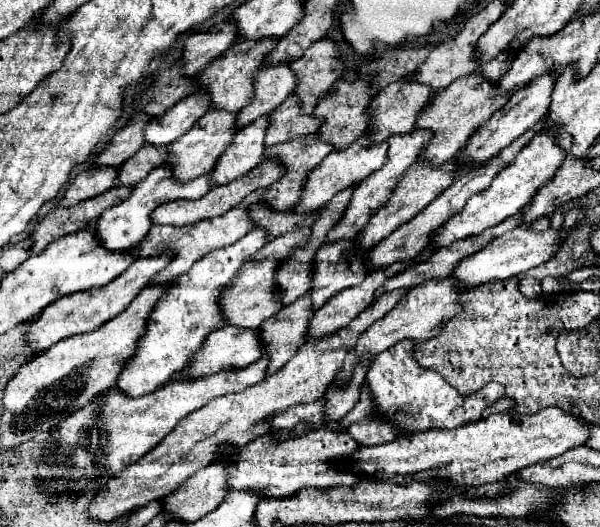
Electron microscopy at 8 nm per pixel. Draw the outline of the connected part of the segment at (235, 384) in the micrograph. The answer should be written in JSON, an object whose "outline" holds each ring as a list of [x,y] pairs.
{"outline":[[[262,356],[258,362],[252,362],[252,366],[246,368],[228,368],[220,370],[216,374],[210,374],[206,378],[194,378],[194,380],[174,380],[162,386],[162,390],[156,390],[154,394],[146,394],[140,398],[126,396],[126,392],[114,388],[104,394],[104,406],[100,412],[100,418],[94,422],[94,428],[106,430],[108,432],[108,450],[104,452],[104,462],[102,464],[102,474],[100,478],[106,476],[116,476],[122,470],[126,470],[130,464],[138,462],[144,454],[148,454],[162,438],[190,412],[202,408],[206,402],[210,402],[216,396],[230,394],[244,390],[246,386],[254,386],[266,376],[268,368],[268,358]]]}

